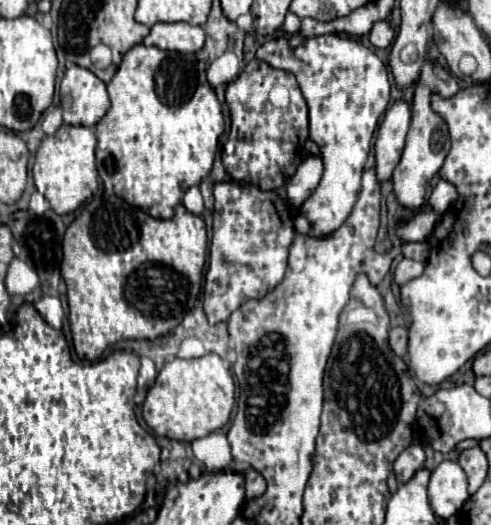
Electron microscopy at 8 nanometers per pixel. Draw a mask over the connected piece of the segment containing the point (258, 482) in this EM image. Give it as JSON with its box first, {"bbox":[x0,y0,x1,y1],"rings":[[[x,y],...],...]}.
{"bbox":[243,470,267,500],"rings":[[[245,470],[243,472],[245,476],[245,488],[247,488],[247,500],[253,500],[253,498],[259,498],[263,494],[263,490],[267,488],[265,484],[265,478],[257,472],[257,470]]]}

